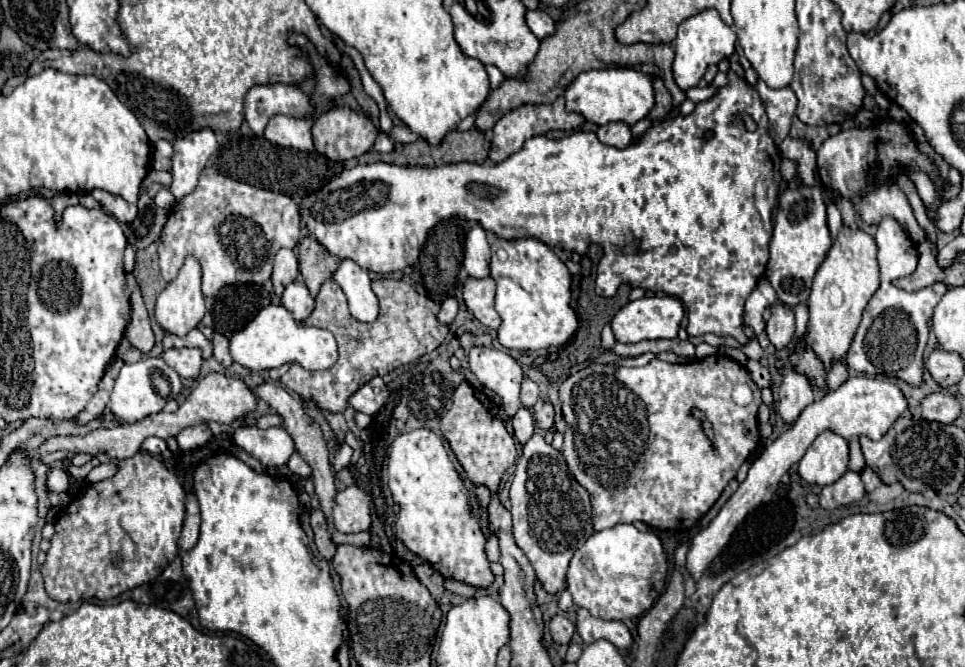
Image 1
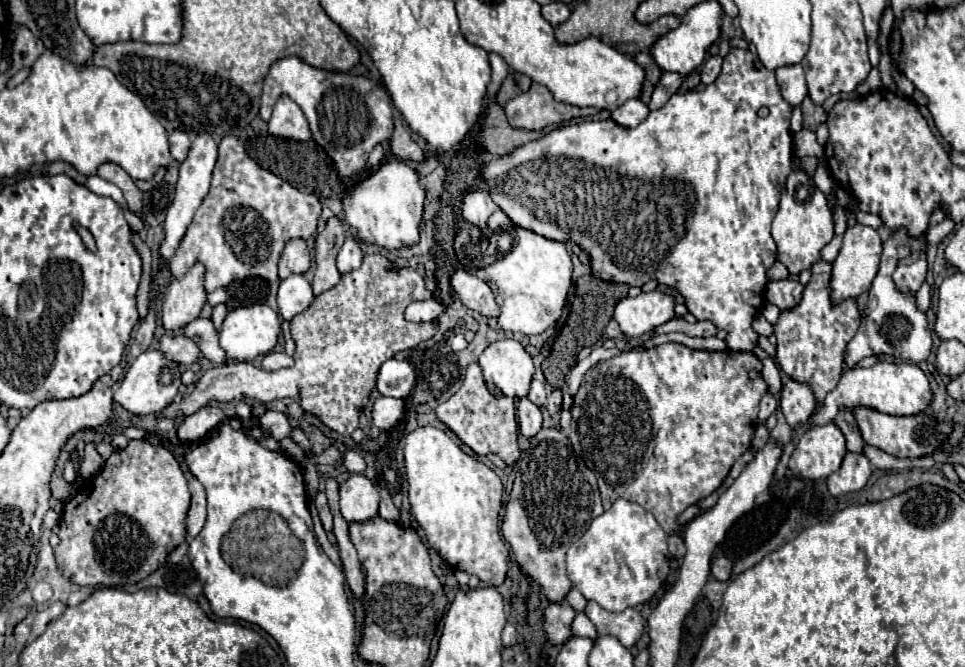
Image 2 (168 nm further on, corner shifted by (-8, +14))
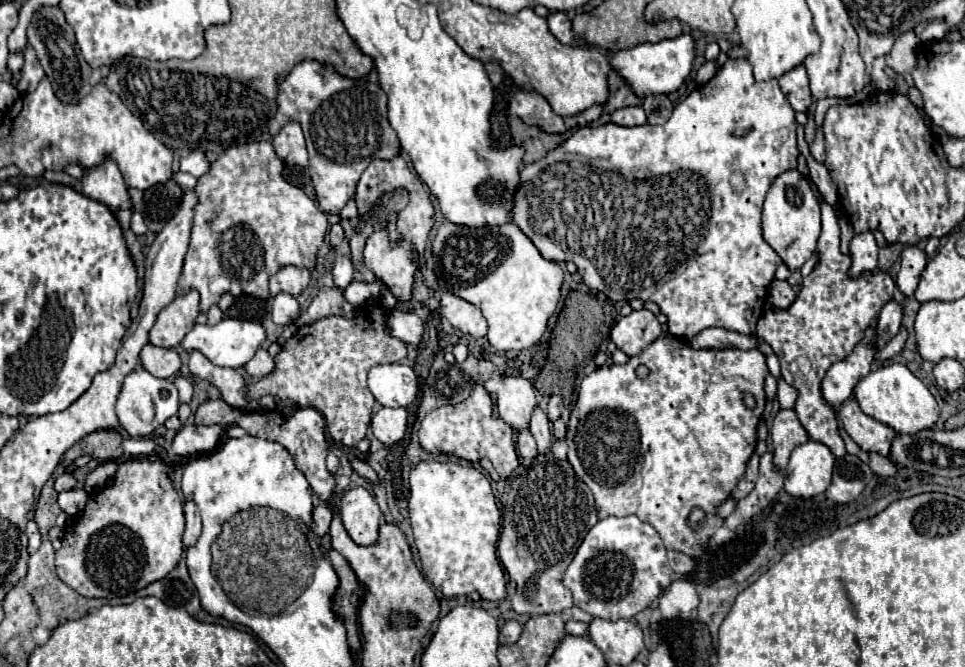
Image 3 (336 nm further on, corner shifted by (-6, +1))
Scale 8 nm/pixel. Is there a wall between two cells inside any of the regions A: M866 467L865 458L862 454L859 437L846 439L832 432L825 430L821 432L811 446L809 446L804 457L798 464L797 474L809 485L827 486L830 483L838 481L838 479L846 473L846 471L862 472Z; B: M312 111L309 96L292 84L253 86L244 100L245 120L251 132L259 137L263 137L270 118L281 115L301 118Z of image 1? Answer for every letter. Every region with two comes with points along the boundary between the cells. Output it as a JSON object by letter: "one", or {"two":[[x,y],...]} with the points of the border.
{"A":{"two":[[849,439],[849,455],[848,470]]},"B":"one"}

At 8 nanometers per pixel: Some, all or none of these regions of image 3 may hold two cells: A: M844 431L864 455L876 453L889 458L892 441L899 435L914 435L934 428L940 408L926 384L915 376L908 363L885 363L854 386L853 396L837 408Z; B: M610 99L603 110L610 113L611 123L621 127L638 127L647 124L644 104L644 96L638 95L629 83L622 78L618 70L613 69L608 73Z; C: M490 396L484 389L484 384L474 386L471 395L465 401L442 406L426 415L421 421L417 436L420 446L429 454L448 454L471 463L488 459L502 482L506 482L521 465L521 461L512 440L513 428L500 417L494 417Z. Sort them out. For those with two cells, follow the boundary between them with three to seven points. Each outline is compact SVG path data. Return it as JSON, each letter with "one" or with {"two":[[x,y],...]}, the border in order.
{"A":{"two":[[852,396],[864,412],[888,424],[899,434]]},"B":{"two":[[640,106],[633,105],[616,108],[610,114]]},"C":"one"}

